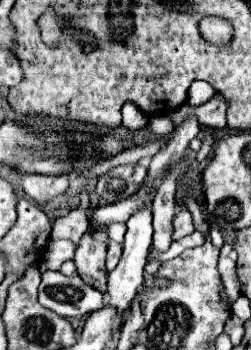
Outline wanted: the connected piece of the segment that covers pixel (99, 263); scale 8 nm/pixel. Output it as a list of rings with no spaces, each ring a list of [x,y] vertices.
[[[90,227],[84,237],[80,239],[78,243],[78,249],[76,249],[76,257],[74,257],[74,263],[76,263],[76,269],[78,269],[78,275],[82,277],[82,281],[86,285],[92,285],[94,289],[98,291],[106,291],[108,289],[108,271],[104,267],[104,259],[106,259],[106,245],[100,243],[100,241],[94,241],[90,237],[94,229]]]

